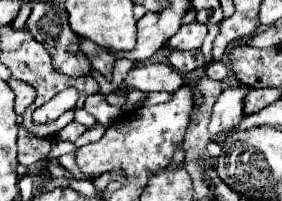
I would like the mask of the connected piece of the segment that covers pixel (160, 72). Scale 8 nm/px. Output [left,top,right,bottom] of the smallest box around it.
[125,63,183,93]

